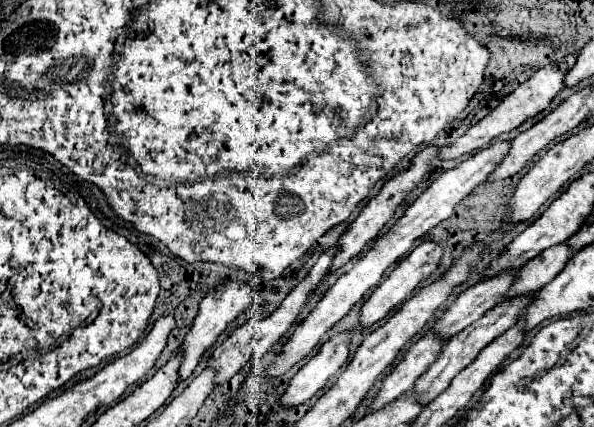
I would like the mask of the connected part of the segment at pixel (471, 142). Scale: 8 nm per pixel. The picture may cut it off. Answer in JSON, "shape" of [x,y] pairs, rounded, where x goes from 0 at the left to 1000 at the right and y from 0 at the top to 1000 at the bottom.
{"shape":[[[958,129],[944,143],[931,143],[924,152],[918,152],[914,162],[907,162],[891,190],[884,190],[880,199],[874,199],[864,218],[857,218],[820,274],[813,274],[803,293],[796,293],[783,316],[776,316],[769,330],[749,340],[739,358],[739,372],[773,372],[776,363],[783,358],[793,358],[793,354],[803,354],[803,349],[813,349],[823,340],[823,330],[830,330],[833,321],[840,321],[843,311],[854,311],[854,307],[864,307],[870,302],[877,288],[884,288],[887,279],[907,269],[911,260],[918,260],[928,241],[928,232],[948,208],[948,180],[955,176],[955,166],[968,152],[968,138],[971,129]]]}

